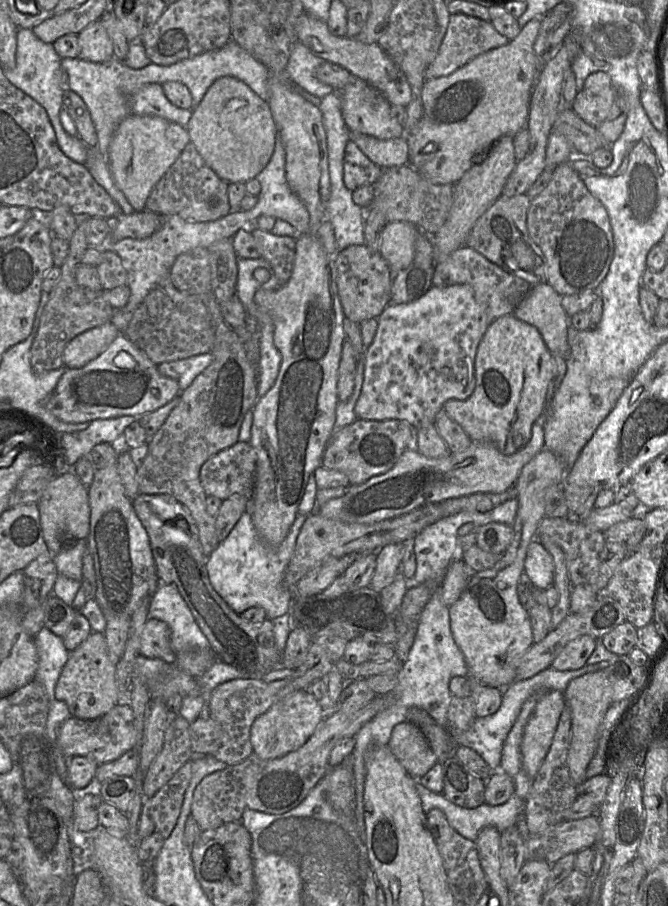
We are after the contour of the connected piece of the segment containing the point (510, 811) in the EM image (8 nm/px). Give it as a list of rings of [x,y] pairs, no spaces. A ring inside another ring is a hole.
[[[415,779],[416,791],[420,797],[422,809],[427,814],[430,810],[437,808],[446,816],[449,824],[464,838],[476,841],[478,833],[486,826],[494,826],[498,831],[503,832],[510,826],[515,826],[517,819],[522,818],[525,809],[525,800],[513,793],[510,798],[501,805],[488,805],[483,803],[476,808],[463,808],[449,800],[442,793],[435,793]]]

